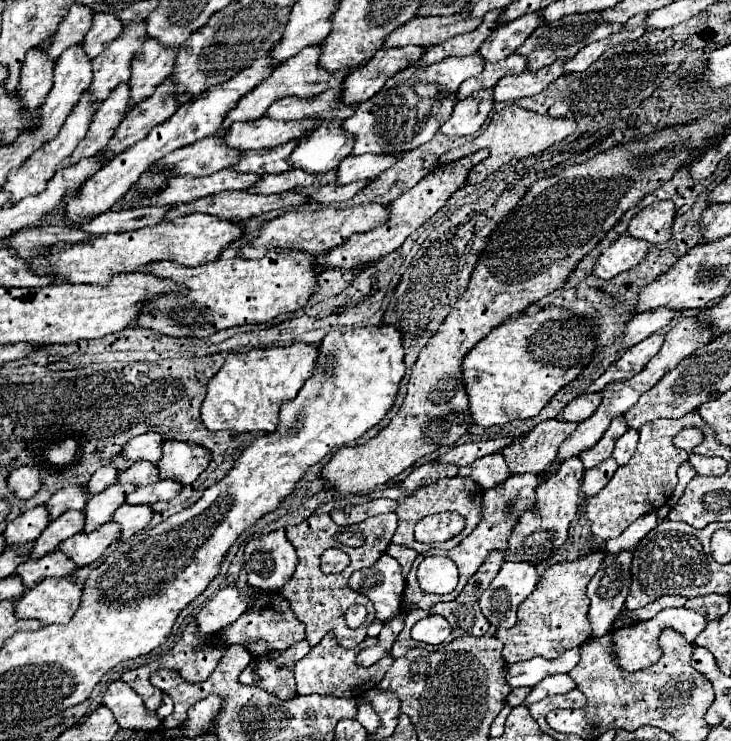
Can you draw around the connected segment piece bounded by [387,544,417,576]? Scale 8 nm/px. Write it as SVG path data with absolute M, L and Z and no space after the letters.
M391 544L387 548L387 554L393 556L399 564L401 564L401 570L403 570L403 576L407 576L407 572L411 570L411 564L413 560L417 558L417 552L411 550L411 548L405 548L405 546L397 546L397 544Z

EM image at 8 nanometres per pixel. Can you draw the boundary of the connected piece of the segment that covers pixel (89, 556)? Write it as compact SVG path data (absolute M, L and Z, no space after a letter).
M107 522L101 528L97 528L95 532L79 532L71 538L67 538L65 542L59 544L59 550L63 550L63 554L67 554L77 566L85 566L95 562L97 558L101 558L105 554L105 550L117 542L121 536L121 528L115 522Z

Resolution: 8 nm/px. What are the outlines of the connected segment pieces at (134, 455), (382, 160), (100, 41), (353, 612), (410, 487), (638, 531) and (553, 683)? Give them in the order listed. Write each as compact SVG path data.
M147 432L141 436L135 436L123 450L125 458L131 462L139 460L149 460L149 462L159 462L161 460L161 446L165 438L159 436L159 432Z
M363 154L363 156L347 156L337 168L337 184L349 184L355 180L365 180L379 176L403 156L387 156L387 154Z
M95 14L93 24L83 40L85 54L93 60L99 52L103 52L103 48L107 48L107 44L111 44L111 40L115 40L115 36L119 36L119 32L123 32L123 24L117 20L117 16Z
M353 606L353 608L349 608L349 610L347 610L347 616L345 616L345 618L347 618L349 628L355 628L355 626L363 624L365 616L367 616L367 610L365 610L363 606Z
M429 462L423 466L417 466L405 480L403 480L403 488L407 490L407 494L413 494L419 486L425 484L433 484L443 476L457 476L459 466L455 464L439 464L439 462Z
M649 512L643 514L639 520L635 520L619 538L605 542L605 550L607 552L621 552L621 550L633 550L639 540L657 524L657 514Z
M555 674L551 678L545 678L541 680L537 686L533 686L531 694L529 694L529 702L537 702L537 700L543 700L545 696L551 696L551 694L567 694L569 690L575 688L575 682L571 676L567 674Z

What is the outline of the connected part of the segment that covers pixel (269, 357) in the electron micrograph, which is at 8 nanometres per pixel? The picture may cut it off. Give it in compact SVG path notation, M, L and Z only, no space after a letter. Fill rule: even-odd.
M291 344L287 348L267 348L267 350L251 350L245 354L229 354L223 368L209 380L207 396L201 406L201 420L207 430L233 430L233 432L251 432L263 430L273 432L279 422L279 408L283 402L293 400L307 378L313 376L317 364L319 348L313 344Z

